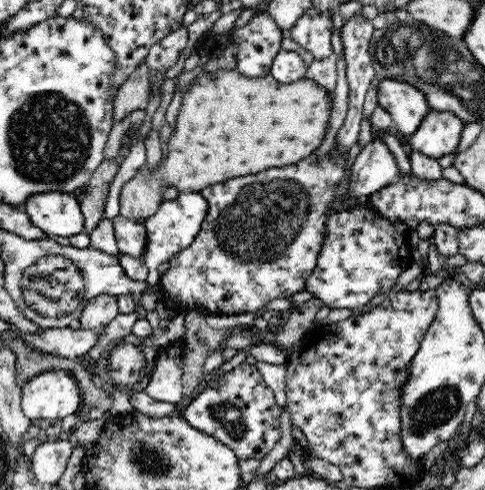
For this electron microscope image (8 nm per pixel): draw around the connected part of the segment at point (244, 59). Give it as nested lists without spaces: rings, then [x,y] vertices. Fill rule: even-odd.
[[[258,12],[244,27],[233,32],[231,42],[236,44],[235,69],[246,78],[262,78],[270,75],[272,62],[282,50],[282,29],[268,12]]]

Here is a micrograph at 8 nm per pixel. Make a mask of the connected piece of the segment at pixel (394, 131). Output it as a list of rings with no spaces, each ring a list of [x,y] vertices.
[[[392,121],[389,128],[385,131],[374,131],[374,138],[378,138],[386,144],[395,157],[400,175],[411,176],[412,163],[410,155],[413,153],[410,145],[411,135],[404,135],[396,128],[396,122]]]

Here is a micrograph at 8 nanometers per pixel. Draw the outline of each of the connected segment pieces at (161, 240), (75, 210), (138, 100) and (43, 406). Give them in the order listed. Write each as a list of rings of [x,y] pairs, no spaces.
[[[199,192],[179,193],[175,200],[162,202],[156,214],[143,220],[148,240],[146,240],[146,253],[142,260],[149,268],[146,281],[150,286],[159,282],[161,275],[158,273],[158,267],[169,262],[194,242],[194,238],[202,228],[202,220],[208,216],[208,204],[208,200],[205,200]]]
[[[44,192],[32,196],[23,210],[47,235],[70,237],[84,232],[80,204],[79,194]]]
[[[142,62],[130,78],[118,88],[113,102],[114,122],[120,122],[129,117],[134,110],[144,110],[149,100],[149,70]]]
[[[46,370],[21,389],[21,406],[30,420],[63,419],[83,409],[80,387],[65,370]]]

